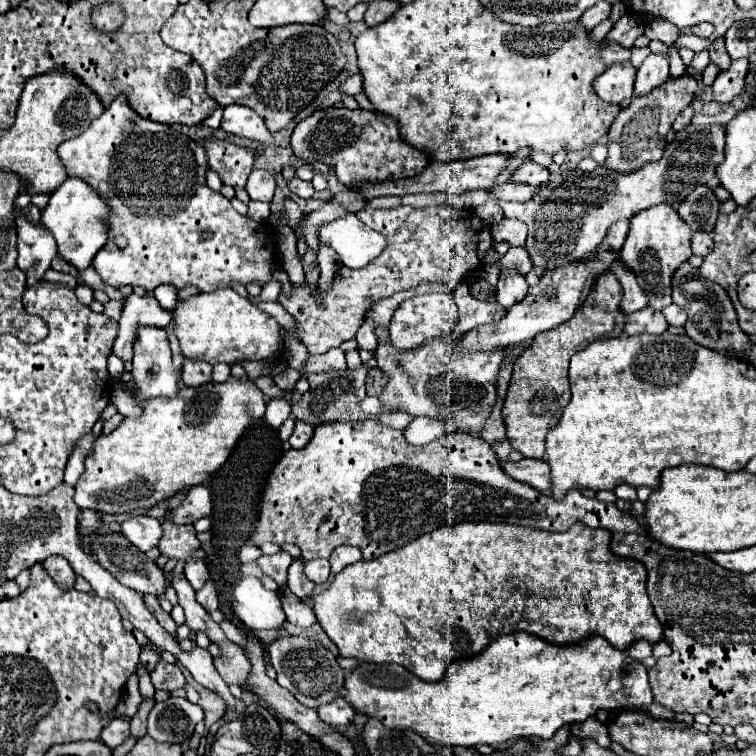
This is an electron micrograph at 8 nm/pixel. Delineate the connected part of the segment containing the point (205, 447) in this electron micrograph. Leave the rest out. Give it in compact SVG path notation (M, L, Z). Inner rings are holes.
M232 376L224 384L210 382L198 388L182 388L174 398L146 400L142 402L142 414L138 418L126 418L112 434L100 434L94 440L92 450L84 458L86 470L74 486L74 502L78 508L102 514L122 514L136 508L152 508L186 486L198 486L226 462L250 418L258 416L260 420L264 410L266 402L260 388L252 380L234 380Z

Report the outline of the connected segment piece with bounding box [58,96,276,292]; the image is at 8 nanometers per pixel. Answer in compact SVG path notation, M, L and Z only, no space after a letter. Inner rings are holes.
M118 96L106 110L104 110L104 114L100 116L100 118L96 118L92 124L90 124L90 128L84 132L84 134L80 134L80 136L76 136L76 138L72 138L72 140L66 140L66 142L62 142L60 146L58 146L58 158L62 160L62 164L66 166L66 172L68 172L68 176L76 176L76 178L82 178L86 184L90 184L94 190L96 190L96 194L106 202L106 206L110 206L110 218L106 220L106 226L108 226L108 242L106 242L106 246L96 254L96 258L94 258L94 268L96 268L96 272L102 276L102 280L106 282L106 284L110 284L110 286L114 286L114 288L120 288L120 286L126 286L126 284L130 284L130 286L134 286L134 288L144 288L146 292L152 292L156 286L160 286L160 284L174 284L178 290L182 290L184 286L196 286L196 288L200 288L202 292L214 292L216 288L224 288L224 286L230 286L230 282L232 280L238 280L238 282L242 282L242 284L248 284L248 282L254 282L254 280L258 280L260 284L264 284L264 282L268 282L268 280L272 280L272 270L274 270L274 266L276 266L276 246L274 246L274 234L270 232L270 236L266 234L266 228L264 228L264 224L258 224L258 222L254 222L254 220L250 220L248 216L240 216L234 208L232 208L232 204L230 204L230 200L228 198L224 198L222 194L218 194L218 192L212 192L208 186L206 186L206 172L208 172L208 160L206 160L206 152L204 152L204 148L202 146L198 146L192 138L188 138L188 136L184 136L184 134L172 134L172 128L170 126L166 126L166 124L156 124L156 122L152 122L152 120L144 120L144 118L140 118L130 106L128 106L128 102L126 102L126 96ZM204 232L210 232L212 236L208 236L208 238L204 238L202 234ZM116 234L124 234L126 238L128 238L128 244L126 244L126 248L124 250L120 250L120 248L116 248L114 246L114 236Z

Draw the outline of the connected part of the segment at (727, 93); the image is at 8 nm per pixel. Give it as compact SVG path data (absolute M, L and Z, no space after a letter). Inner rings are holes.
M748 58L734 60L732 66L726 72L720 72L716 82L712 84L714 100L732 102L732 98L736 98L744 90L746 74L748 74Z

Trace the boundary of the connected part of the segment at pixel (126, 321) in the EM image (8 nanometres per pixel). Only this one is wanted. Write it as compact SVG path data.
M130 294L126 298L124 312L120 318L120 332L114 342L114 354L124 362L132 360L132 342L134 342L134 336L138 334L138 326L166 328L170 320L172 320L172 314L168 310L162 310L156 298Z

